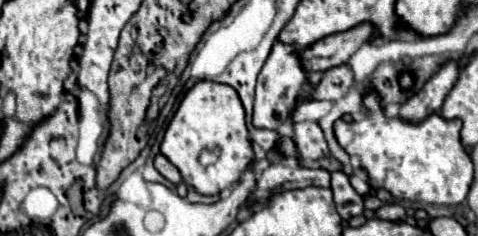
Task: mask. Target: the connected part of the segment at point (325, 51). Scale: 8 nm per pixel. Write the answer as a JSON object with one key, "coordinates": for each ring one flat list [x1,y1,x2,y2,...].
{"coordinates":[[364,21,348,31,324,37,316,45,312,45,312,49,302,51,304,69,308,69,308,73,314,73,314,71,328,71,336,65,346,63,358,51,358,47,372,37,372,33,376,33,376,27]]}

